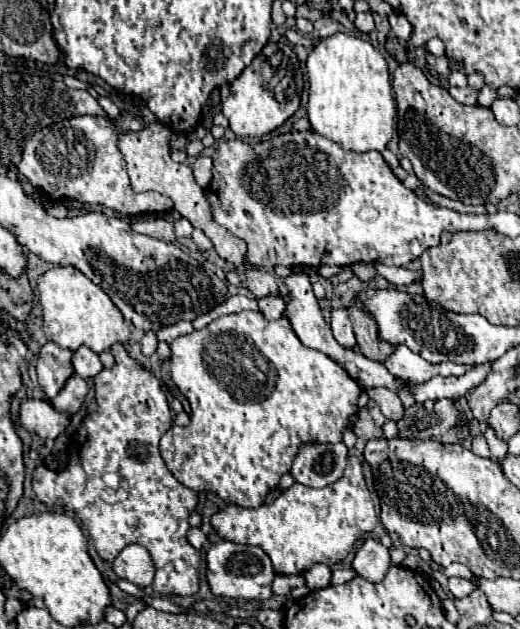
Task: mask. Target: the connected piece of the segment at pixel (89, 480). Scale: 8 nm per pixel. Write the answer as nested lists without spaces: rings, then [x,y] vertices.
[[[113,344],[111,354],[115,356],[115,366],[103,368],[93,380],[97,410],[89,412],[75,432],[69,450],[69,464],[61,472],[57,472],[57,476],[55,470],[39,464],[33,470],[33,492],[45,506],[59,504],[67,512],[73,512],[75,518],[81,520],[81,524],[89,530],[95,550],[105,562],[113,562],[125,546],[141,544],[143,548],[147,548],[155,564],[155,580],[151,588],[159,594],[193,596],[199,590],[201,554],[189,544],[187,530],[191,528],[189,516],[197,506],[197,492],[183,486],[169,472],[159,452],[159,440],[173,426],[173,414],[167,406],[167,398],[161,390],[159,380],[127,354],[125,344]]]

